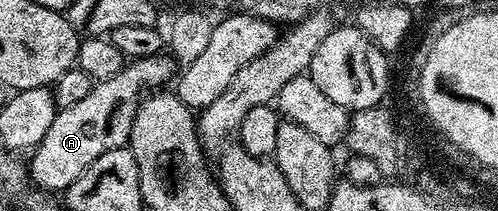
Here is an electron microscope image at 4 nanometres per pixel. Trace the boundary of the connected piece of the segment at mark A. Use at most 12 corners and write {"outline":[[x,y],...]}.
{"outline":[[168,55],[129,60],[59,110],[26,165],[63,191],[98,155],[125,148],[146,91]]}

